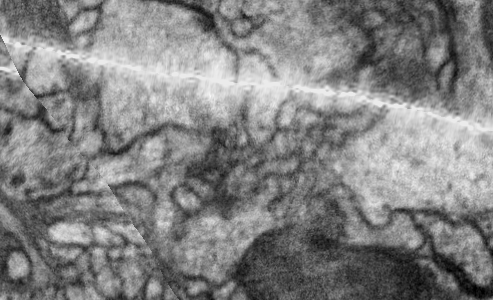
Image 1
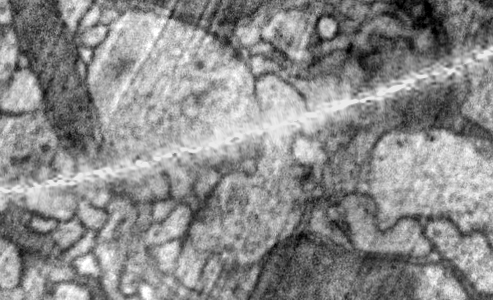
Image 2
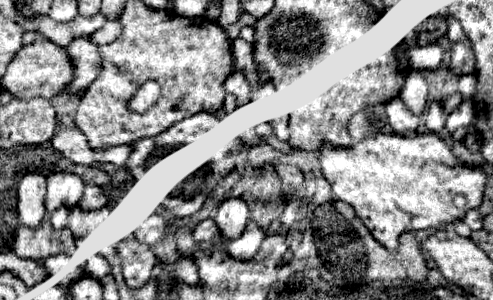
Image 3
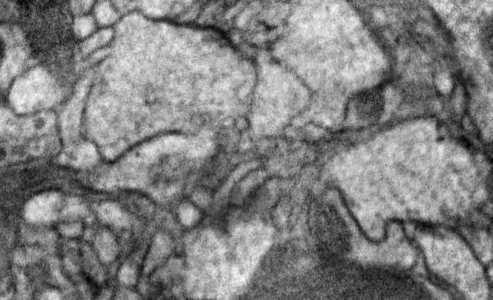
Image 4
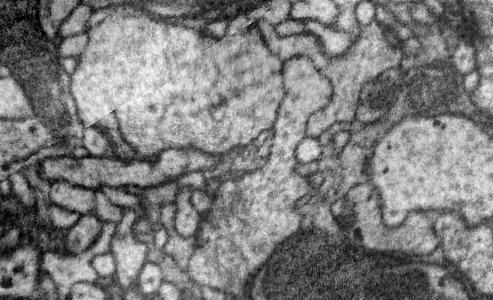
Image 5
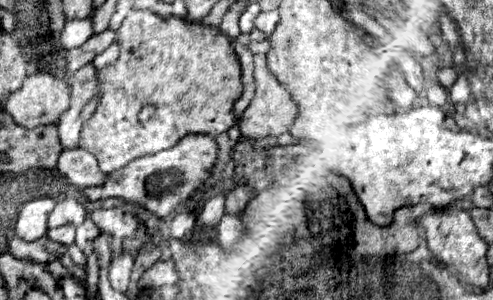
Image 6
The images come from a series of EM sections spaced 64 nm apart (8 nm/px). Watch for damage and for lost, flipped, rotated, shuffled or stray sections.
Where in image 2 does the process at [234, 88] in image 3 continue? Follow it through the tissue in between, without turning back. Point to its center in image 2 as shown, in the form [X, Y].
[245, 217]

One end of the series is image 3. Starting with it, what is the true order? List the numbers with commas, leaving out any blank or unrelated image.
3, 6, 4, 1, 5, 2

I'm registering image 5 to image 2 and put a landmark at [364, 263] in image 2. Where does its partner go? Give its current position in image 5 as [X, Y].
[368, 260]

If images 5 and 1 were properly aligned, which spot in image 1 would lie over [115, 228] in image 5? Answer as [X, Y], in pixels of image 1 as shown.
[120, 253]

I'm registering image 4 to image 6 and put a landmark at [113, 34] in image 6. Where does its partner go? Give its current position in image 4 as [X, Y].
[113, 31]

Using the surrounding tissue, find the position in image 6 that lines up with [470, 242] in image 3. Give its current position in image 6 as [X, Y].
[465, 218]

